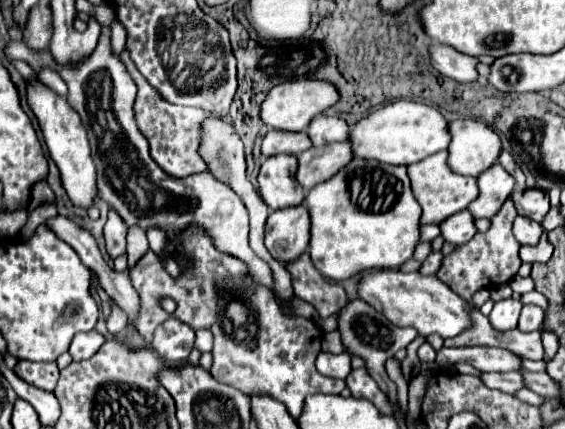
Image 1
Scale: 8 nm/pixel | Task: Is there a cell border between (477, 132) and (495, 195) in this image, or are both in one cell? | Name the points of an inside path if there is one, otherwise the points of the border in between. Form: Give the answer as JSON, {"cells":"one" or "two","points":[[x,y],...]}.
{"cells":"two","points":[[478,178],[481,174],[484,174],[484,171],[487,171],[490,167],[492,167],[492,165],[495,165],[497,162]]}

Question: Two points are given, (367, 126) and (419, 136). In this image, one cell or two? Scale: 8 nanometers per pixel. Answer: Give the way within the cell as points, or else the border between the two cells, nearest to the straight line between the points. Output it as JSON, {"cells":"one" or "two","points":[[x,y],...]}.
{"cells":"one","points":[[393,133]]}

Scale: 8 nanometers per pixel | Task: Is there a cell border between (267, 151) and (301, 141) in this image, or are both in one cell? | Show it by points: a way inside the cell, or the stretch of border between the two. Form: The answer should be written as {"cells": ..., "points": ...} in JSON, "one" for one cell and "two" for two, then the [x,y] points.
{"cells":"one","points":[[281,136]]}

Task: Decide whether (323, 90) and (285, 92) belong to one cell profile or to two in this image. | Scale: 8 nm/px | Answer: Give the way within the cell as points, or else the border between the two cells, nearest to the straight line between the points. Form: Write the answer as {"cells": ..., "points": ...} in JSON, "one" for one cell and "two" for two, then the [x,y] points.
{"cells":"one","points":[[304,91]]}

